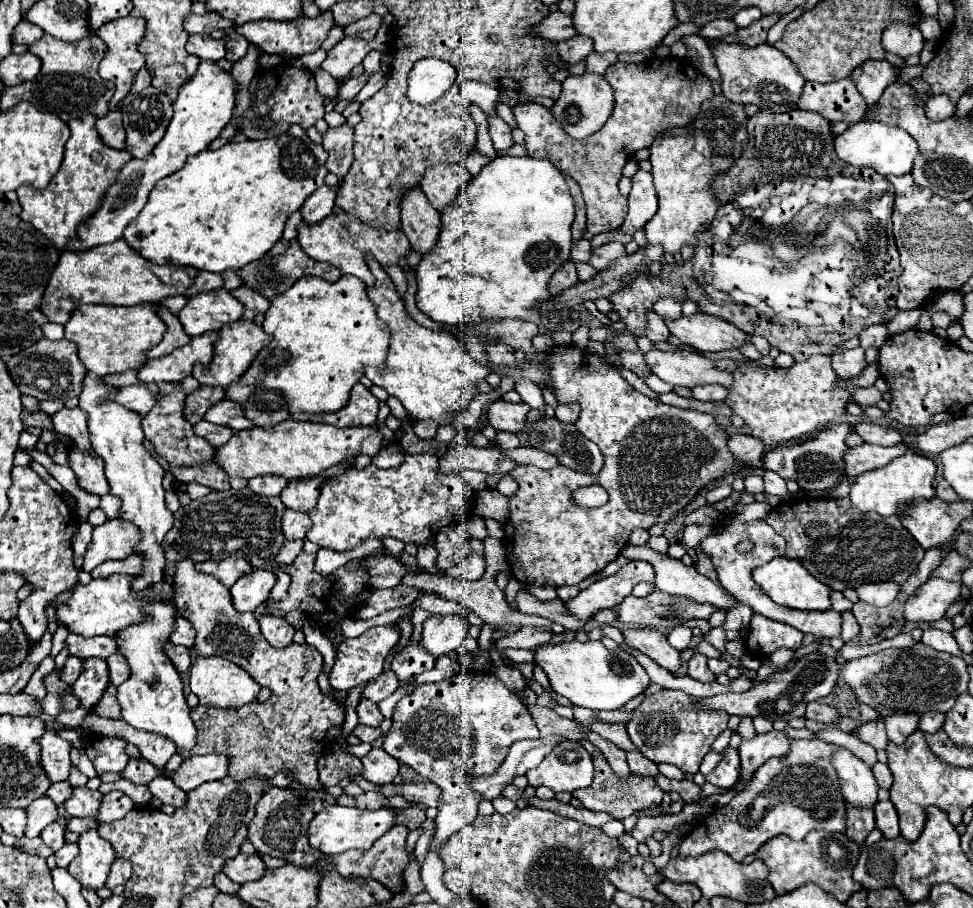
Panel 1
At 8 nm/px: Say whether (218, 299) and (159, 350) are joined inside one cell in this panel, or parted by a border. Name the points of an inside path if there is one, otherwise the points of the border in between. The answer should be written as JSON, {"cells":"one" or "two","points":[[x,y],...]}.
{"cells":"two","points":[[177,315],[178,319],[180,320],[180,323],[182,323],[182,325],[184,326],[186,333],[188,333],[188,335],[191,335],[191,337]]}

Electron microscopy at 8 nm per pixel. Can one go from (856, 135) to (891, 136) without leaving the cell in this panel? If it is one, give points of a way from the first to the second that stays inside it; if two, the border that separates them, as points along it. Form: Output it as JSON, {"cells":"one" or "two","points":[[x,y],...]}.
{"cells":"one","points":[[873,139]]}

